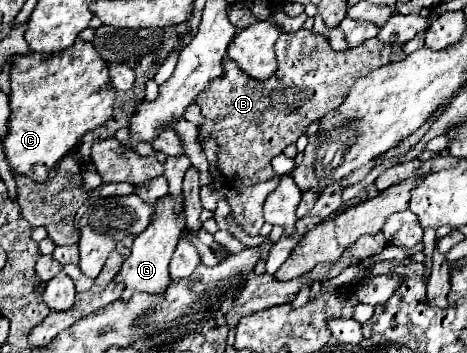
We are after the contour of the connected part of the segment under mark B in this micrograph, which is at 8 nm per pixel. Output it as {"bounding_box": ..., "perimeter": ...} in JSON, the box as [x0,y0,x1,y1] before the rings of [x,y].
{"bounding_box":[198,30,392,188],"perimeter":[[[298,30],[298,32],[280,34],[276,42],[276,58],[278,58],[276,76],[264,82],[252,80],[238,68],[238,64],[232,58],[224,58],[222,62],[224,72],[216,80],[212,80],[212,84],[204,90],[204,94],[200,94],[198,106],[202,108],[202,116],[204,116],[200,134],[204,138],[214,138],[218,142],[220,170],[232,188],[254,186],[258,182],[272,178],[274,170],[270,166],[270,160],[282,154],[286,146],[294,144],[298,136],[302,136],[312,122],[322,120],[330,110],[340,106],[344,96],[348,96],[356,78],[366,76],[368,72],[388,64],[392,60],[392,46],[380,42],[378,38],[370,38],[358,48],[338,52],[330,46],[324,34],[316,34],[314,30]]]}

